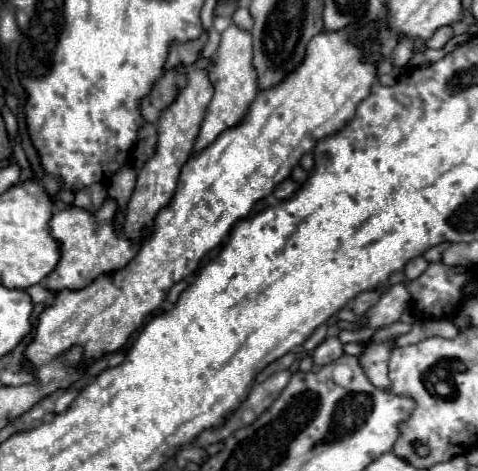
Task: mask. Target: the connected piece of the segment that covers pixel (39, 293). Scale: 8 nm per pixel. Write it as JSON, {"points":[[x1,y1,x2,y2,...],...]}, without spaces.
{"points":[[33,285,33,287,29,287,29,289,25,289,29,295,31,295,31,299,33,299,33,303,41,303,41,301,55,301,55,297,57,297,57,291,51,291,51,289,47,289,45,285]]}

